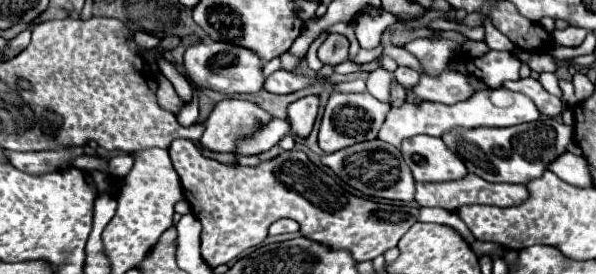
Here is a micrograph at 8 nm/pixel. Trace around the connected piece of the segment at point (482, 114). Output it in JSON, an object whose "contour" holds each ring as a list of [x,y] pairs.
{"contour":[[[475,92],[469,100],[457,102],[453,106],[445,106],[445,104],[437,104],[437,102],[423,102],[421,106],[411,106],[405,102],[401,108],[391,108],[383,128],[379,130],[379,138],[393,144],[393,146],[399,146],[405,138],[413,138],[417,134],[441,136],[443,132],[457,128],[457,126],[463,126],[463,128],[515,126],[515,124],[523,124],[523,122],[535,122],[539,116],[541,114],[539,114],[537,106],[523,94],[513,92],[513,104],[507,108],[499,108],[491,102],[491,92]]]}

